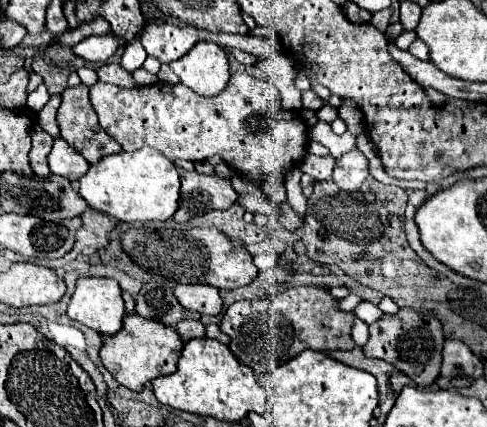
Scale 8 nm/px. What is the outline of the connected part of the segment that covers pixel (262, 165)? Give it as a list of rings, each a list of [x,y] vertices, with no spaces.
[[[268,57],[254,65],[263,69],[264,75],[268,74],[268,81],[251,77],[249,73],[235,73],[227,87],[215,95],[215,97],[201,97],[193,91],[189,91],[183,85],[167,85],[167,83],[155,83],[149,87],[133,87],[133,89],[121,89],[107,83],[97,81],[91,91],[89,99],[99,115],[101,127],[125,149],[125,151],[137,151],[143,145],[149,145],[163,153],[167,159],[187,159],[187,161],[207,161],[213,155],[219,155],[237,175],[247,177],[255,183],[263,183],[269,177],[285,175],[289,167],[299,167],[307,153],[309,143],[309,127],[303,121],[299,111],[287,111],[281,107],[281,97],[275,85],[271,83],[273,75],[272,58]]]

